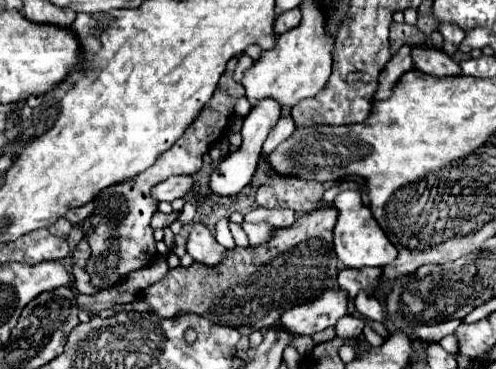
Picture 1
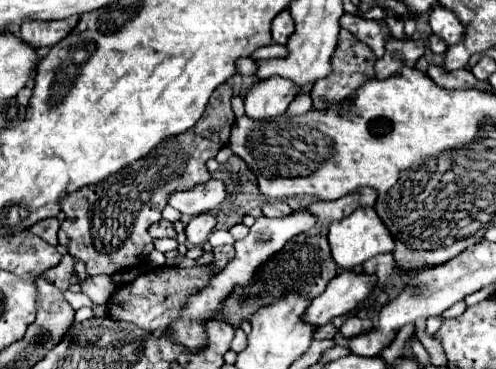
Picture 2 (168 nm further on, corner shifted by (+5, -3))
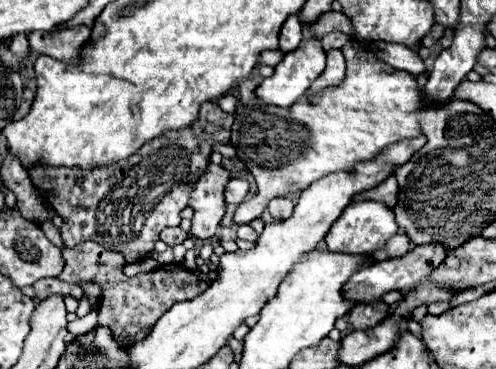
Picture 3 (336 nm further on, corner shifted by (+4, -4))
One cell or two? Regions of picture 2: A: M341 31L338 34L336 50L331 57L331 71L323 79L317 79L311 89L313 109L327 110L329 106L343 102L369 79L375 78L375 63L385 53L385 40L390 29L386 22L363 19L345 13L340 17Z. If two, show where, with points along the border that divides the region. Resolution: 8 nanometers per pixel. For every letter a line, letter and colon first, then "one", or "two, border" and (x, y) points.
A: two, border (341, 29), (345, 28), (363, 42), (377, 58)

